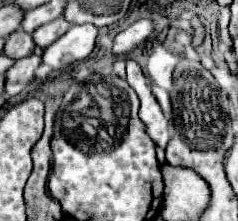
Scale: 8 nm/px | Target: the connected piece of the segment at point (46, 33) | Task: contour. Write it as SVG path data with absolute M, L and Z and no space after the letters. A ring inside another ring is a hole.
M59 17L59 19L55 19L55 21L51 21L51 23L43 25L43 27L37 27L31 37L33 37L33 41L35 41L37 47L45 49L45 47L49 47L55 39L59 39L61 35L65 35L69 27L71 27L71 25L69 25L63 17Z

